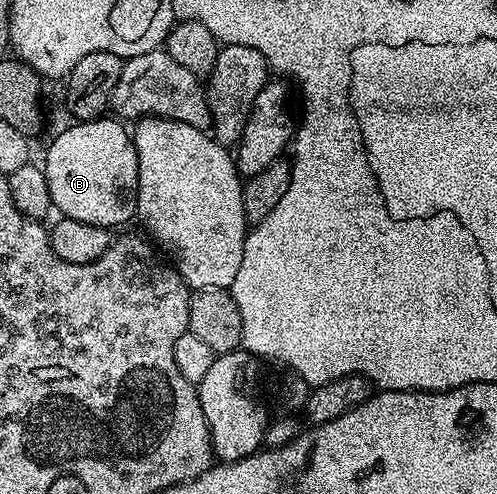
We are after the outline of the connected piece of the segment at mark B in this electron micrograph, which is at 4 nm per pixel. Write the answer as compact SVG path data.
M97 118L69 123L65 132L60 132L52 140L48 153L42 159L42 167L46 174L46 182L50 186L52 207L61 217L90 222L94 226L102 226L116 230L119 224L137 215L136 191L138 190L138 154L134 150L134 142L129 129L119 119Z

